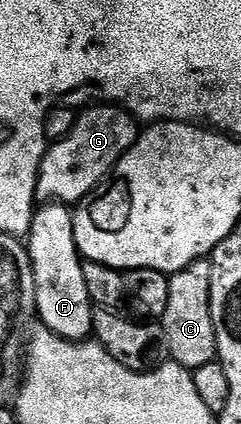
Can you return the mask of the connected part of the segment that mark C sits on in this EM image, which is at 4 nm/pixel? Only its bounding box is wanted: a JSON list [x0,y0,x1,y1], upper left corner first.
[161,258,219,370]

